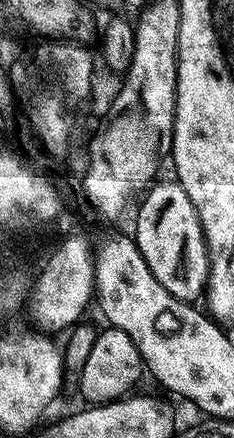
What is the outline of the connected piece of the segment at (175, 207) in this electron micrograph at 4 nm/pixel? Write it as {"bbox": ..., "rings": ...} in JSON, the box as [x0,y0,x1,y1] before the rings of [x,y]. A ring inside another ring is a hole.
{"bbox":[134,181,208,301],"rings":[[[179,181],[171,182],[157,182],[147,188],[148,196],[141,201],[136,215],[134,238],[150,273],[154,273],[162,289],[179,299],[196,301],[205,294],[208,282],[208,247],[190,197],[186,197]]]}

